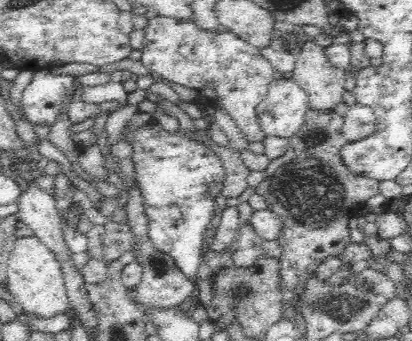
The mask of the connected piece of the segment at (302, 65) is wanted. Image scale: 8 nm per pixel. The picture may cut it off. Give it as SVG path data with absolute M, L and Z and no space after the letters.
M308 39L293 68L291 79L307 93L309 109L323 114L341 103L345 77L346 70L336 68L327 60L323 46Z

